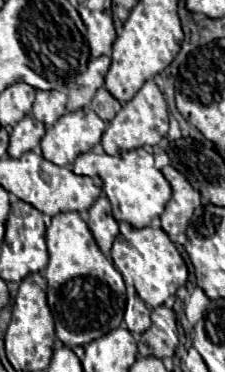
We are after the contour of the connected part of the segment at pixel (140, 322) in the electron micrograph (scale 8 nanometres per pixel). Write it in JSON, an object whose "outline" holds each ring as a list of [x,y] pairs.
{"outline":[[[131,288],[127,290],[127,306],[125,306],[125,324],[133,334],[141,334],[151,326],[151,318],[149,318],[149,308],[145,306],[145,302],[137,296],[137,292]]]}

